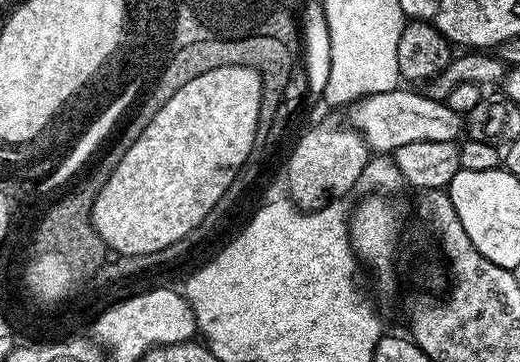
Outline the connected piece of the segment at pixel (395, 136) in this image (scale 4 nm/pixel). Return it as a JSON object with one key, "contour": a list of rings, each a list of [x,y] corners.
{"contour":[[[398,87],[386,93],[362,97],[348,110],[348,121],[377,155],[392,154],[394,149],[420,141],[457,141],[463,133],[462,114],[455,112],[444,101],[437,101],[424,92],[412,93],[409,87]]]}

